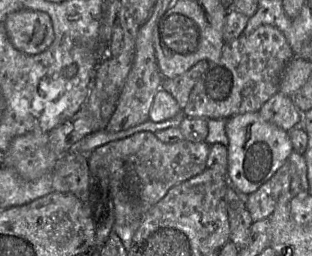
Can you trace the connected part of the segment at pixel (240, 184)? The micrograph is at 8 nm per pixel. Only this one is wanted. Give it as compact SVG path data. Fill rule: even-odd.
M258 112L234 115L226 120L228 144L227 178L238 191L252 194L267 182L285 163L293 151L289 132L264 120Z

